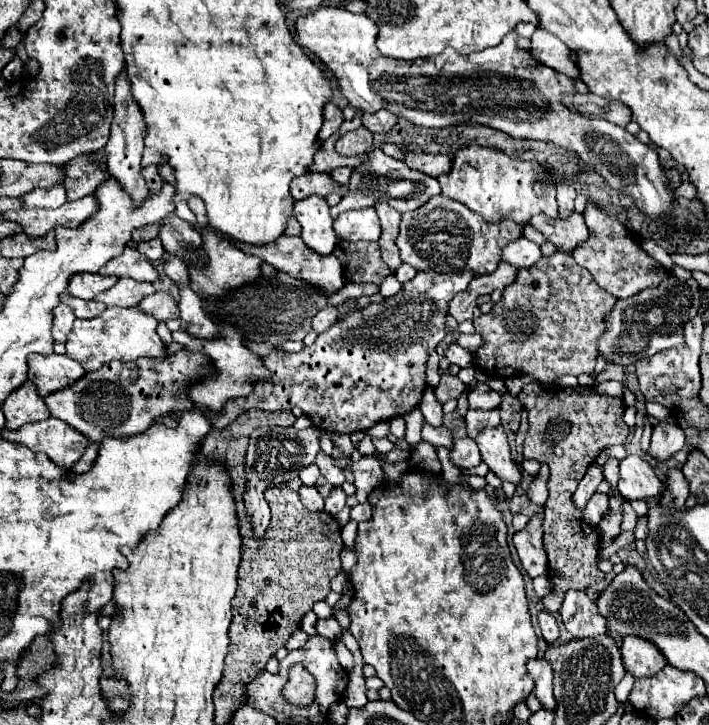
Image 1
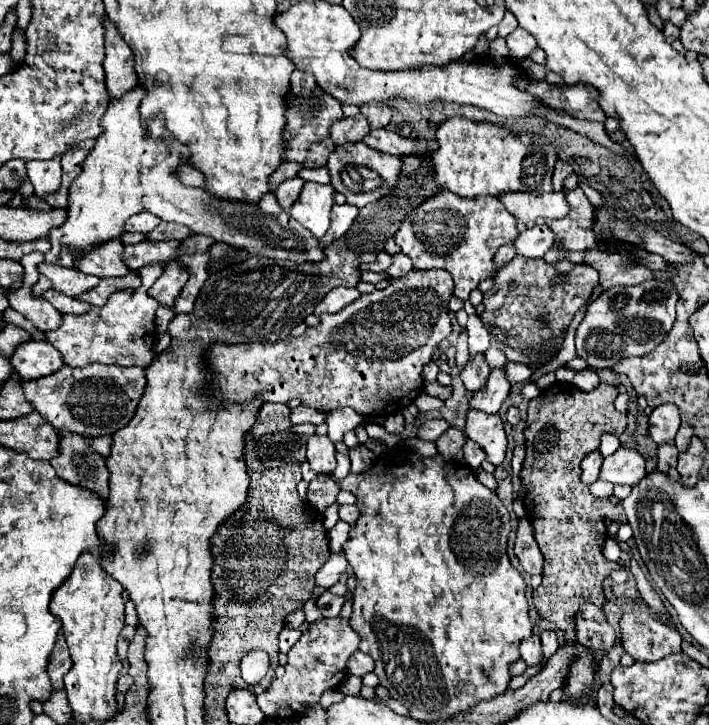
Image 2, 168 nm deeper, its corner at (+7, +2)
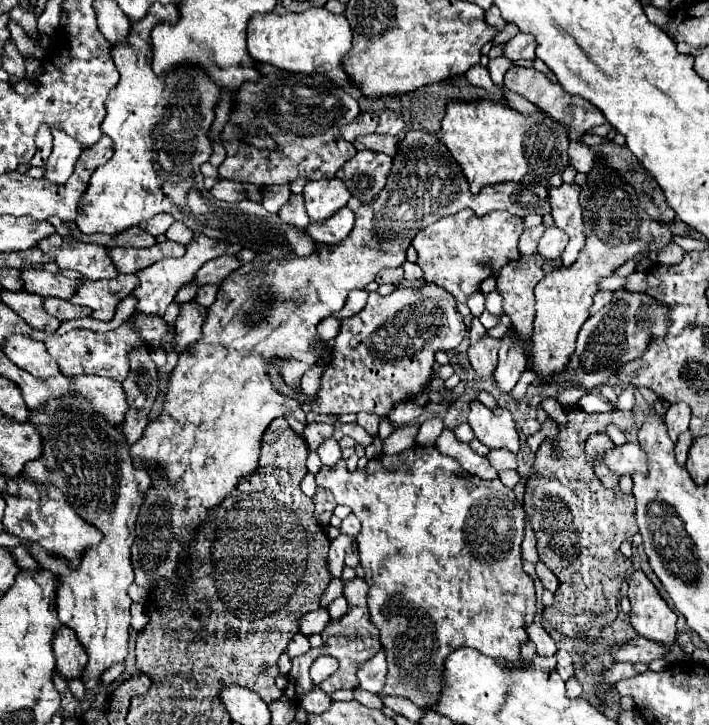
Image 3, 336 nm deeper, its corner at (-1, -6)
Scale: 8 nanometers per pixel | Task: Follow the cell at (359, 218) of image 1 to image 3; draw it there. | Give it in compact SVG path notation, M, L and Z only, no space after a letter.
M345 206L339 212L335 212L335 216L323 220L323 222L311 222L305 232L307 236L311 236L311 240L319 242L319 244L339 244L353 228L353 212Z

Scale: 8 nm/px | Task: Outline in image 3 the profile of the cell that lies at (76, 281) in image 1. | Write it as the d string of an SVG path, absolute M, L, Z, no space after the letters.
M23 268L21 278L23 278L23 290L27 290L29 294L37 294L43 298L53 296L61 300L71 300L71 296L75 294L75 288L81 282L81 280L73 280L63 274L51 274L39 268Z

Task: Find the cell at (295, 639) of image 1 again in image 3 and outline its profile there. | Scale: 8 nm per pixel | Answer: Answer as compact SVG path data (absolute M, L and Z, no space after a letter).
M295 634L293 640L289 642L289 646L287 646L285 652L287 652L291 658L295 658L295 656L305 654L309 648L311 648L311 646L309 646L309 640L307 640L303 634Z

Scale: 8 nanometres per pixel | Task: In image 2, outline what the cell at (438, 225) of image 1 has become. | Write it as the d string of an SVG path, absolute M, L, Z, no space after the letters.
M439 190L415 208L401 222L401 228L393 236L405 256L411 258L413 268L431 270L443 268L451 272L457 298L467 300L469 292L479 286L481 280L493 278L493 256L499 246L509 244L519 236L517 220L507 212L501 200L493 196L479 196L479 200L463 200L447 190Z

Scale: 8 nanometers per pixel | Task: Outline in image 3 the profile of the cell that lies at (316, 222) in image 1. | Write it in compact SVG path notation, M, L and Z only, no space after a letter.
M331 178L331 180L307 182L303 188L303 198L305 198L305 208L309 218L321 222L333 216L339 208L343 208L351 198L351 194L343 184L343 180Z

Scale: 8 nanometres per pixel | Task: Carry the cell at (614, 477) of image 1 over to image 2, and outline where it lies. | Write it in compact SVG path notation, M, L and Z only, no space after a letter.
M603 436L603 440L601 440L601 444L599 444L597 450L601 452L603 458L607 458L607 456L611 456L619 446L621 446L621 442L619 442L617 436L615 436L615 438L613 438L613 436L611 436L611 438L605 438L605 436Z

